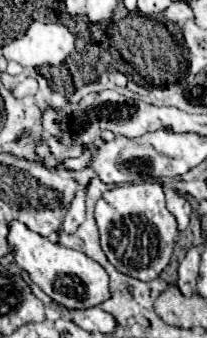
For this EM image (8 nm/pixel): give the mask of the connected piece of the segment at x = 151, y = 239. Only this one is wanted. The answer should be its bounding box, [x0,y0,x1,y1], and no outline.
[95,181,177,281]

